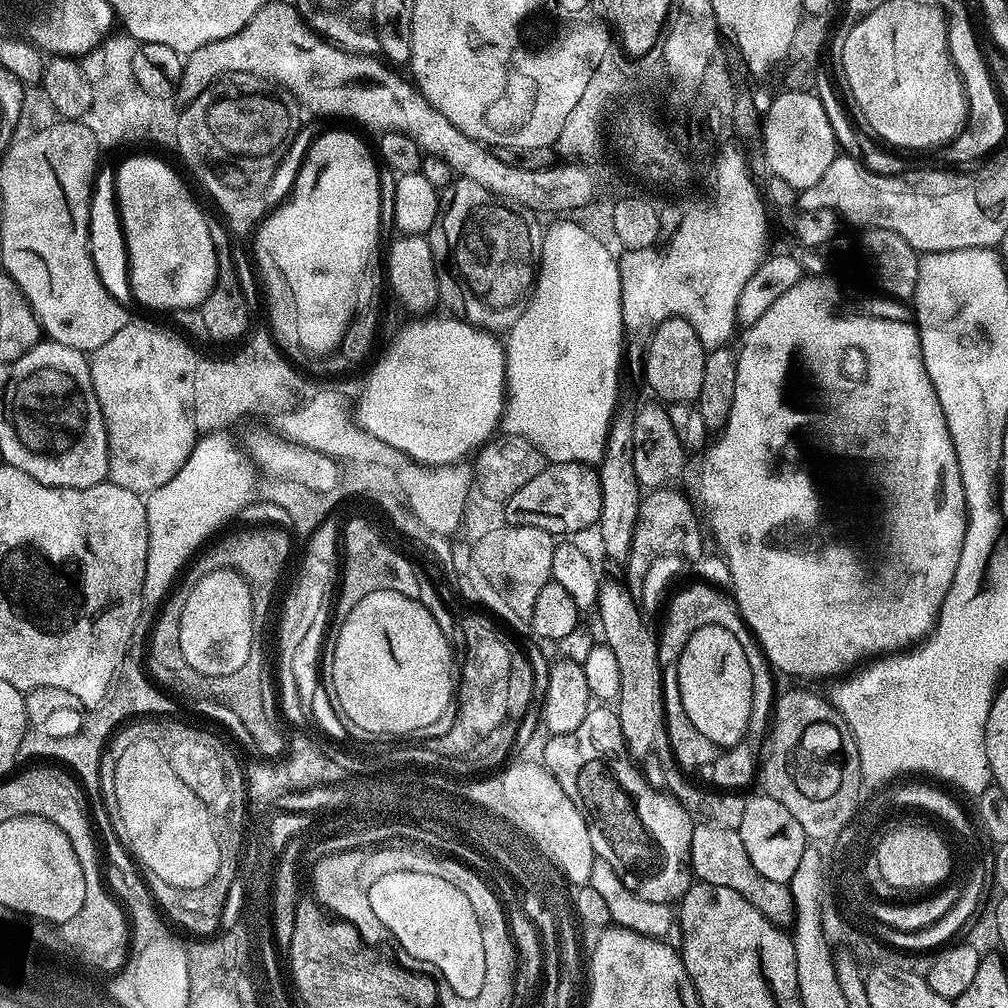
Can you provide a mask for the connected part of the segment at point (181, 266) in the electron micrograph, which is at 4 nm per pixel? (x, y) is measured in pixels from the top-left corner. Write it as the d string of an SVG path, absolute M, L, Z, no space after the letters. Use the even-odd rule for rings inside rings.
M132 156L115 169L115 198L123 223L130 269L131 295L135 303L148 308L195 308L204 299L216 281L216 251L208 229L209 217L196 205L180 176L164 160L152 156Z

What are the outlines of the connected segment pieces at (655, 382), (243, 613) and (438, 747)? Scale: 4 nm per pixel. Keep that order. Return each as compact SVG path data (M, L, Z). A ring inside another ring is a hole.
M672 316L654 331L644 356L643 383L648 383L649 390L658 399L664 400L660 402L665 405L695 401L702 390L705 355L706 349L694 332L694 326L680 316Z
M219 568L206 574L190 590L190 598L186 598L186 610L182 610L180 637L182 638L182 654L186 658L188 668L201 676L221 676L234 674L250 658L250 650L254 646L254 635L251 630L252 615L248 613L248 600L254 596L253 589L230 568Z
M468 616L465 620L459 621L460 629L464 635L464 651L462 659L464 665L458 668L458 687L454 692L454 703L456 705L456 717L454 718L454 726L450 726L447 734L442 734L442 738L434 738L427 741L426 747L434 754L457 757L466 754L466 750L470 750L472 746L486 738L490 730L496 730L505 723L504 719L510 713L510 707L507 704L506 690L509 689L509 673L511 654L513 649L504 645L502 637L496 633L496 628L487 620L489 617L484 616Z

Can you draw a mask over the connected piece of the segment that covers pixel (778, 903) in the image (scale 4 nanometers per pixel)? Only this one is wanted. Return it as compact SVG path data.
M696 824L692 830L688 862L693 877L699 883L734 890L734 894L746 898L746 902L750 902L750 906L757 908L772 924L788 926L795 921L796 911L792 906L791 887L765 878L756 869L754 862L750 862L750 854L746 854L746 846L742 846L739 831L722 830L709 824Z

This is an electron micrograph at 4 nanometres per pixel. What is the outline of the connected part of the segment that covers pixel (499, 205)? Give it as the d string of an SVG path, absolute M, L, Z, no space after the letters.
M463 178L440 192L440 202L440 215L426 233L436 267L439 299L448 307L445 309L449 313L462 314L468 323L493 334L507 333L532 301L536 273L540 271L540 251L544 245L545 229L540 228L541 217L518 202L510 202L486 190L486 186Z

